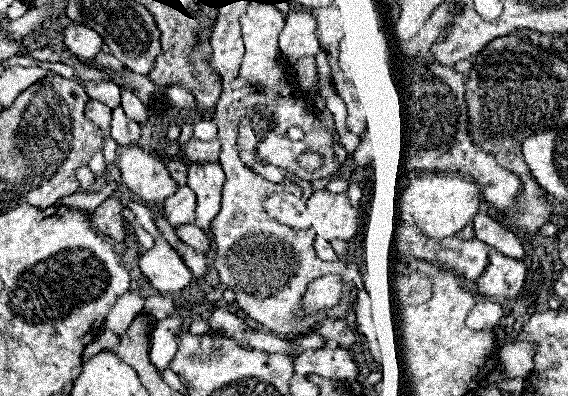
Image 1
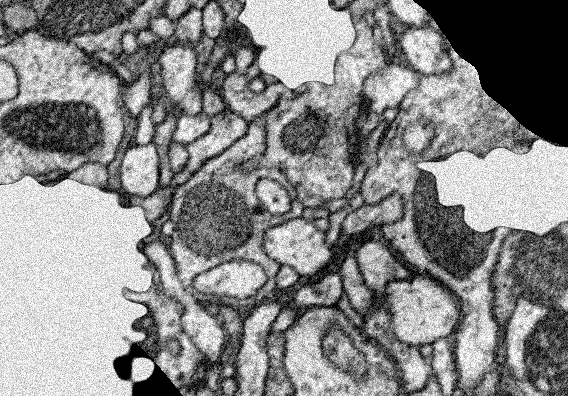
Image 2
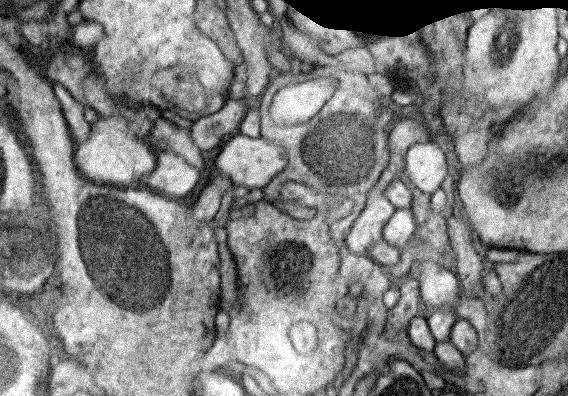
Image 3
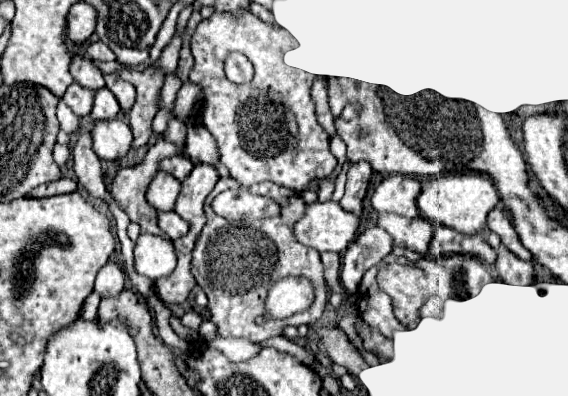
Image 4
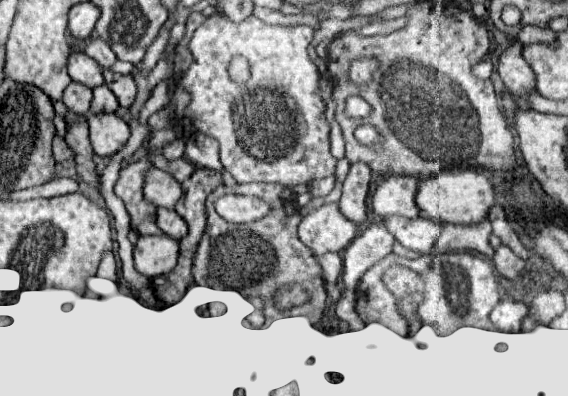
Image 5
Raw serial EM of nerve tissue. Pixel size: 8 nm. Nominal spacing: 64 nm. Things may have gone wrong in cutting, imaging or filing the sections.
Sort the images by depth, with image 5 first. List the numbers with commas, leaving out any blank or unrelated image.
5, 4, 3, 2, 1

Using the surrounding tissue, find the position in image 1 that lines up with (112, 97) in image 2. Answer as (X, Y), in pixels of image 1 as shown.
(86, 227)

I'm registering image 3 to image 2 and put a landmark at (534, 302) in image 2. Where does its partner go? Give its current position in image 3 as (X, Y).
(13, 203)

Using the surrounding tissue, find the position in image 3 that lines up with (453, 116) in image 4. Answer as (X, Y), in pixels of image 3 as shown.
(102, 243)

